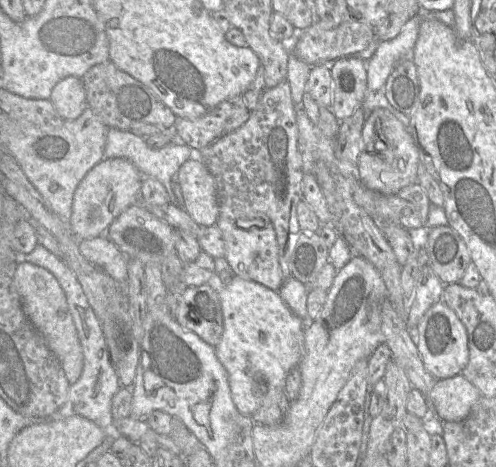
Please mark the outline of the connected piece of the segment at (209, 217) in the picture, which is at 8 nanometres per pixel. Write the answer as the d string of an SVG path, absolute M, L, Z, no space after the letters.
M189 159L178 171L184 209L200 226L215 225L219 217L216 184L202 161Z

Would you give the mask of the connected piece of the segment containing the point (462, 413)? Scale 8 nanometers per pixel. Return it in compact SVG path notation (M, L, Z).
M459 374L436 380L429 394L429 403L443 422L458 422L469 415L480 397L479 390Z

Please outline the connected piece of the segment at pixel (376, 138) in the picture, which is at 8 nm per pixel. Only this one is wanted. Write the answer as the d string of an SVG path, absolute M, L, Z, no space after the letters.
M378 108L368 114L361 132L362 152L357 160L360 183L366 188L391 195L416 183L420 151L407 128L409 125L410 118L393 109Z

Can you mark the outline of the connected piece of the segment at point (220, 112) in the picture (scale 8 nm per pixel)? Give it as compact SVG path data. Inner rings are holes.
M223 101L199 118L177 117L173 129L184 144L196 150L203 149L224 135L232 107L232 102Z

